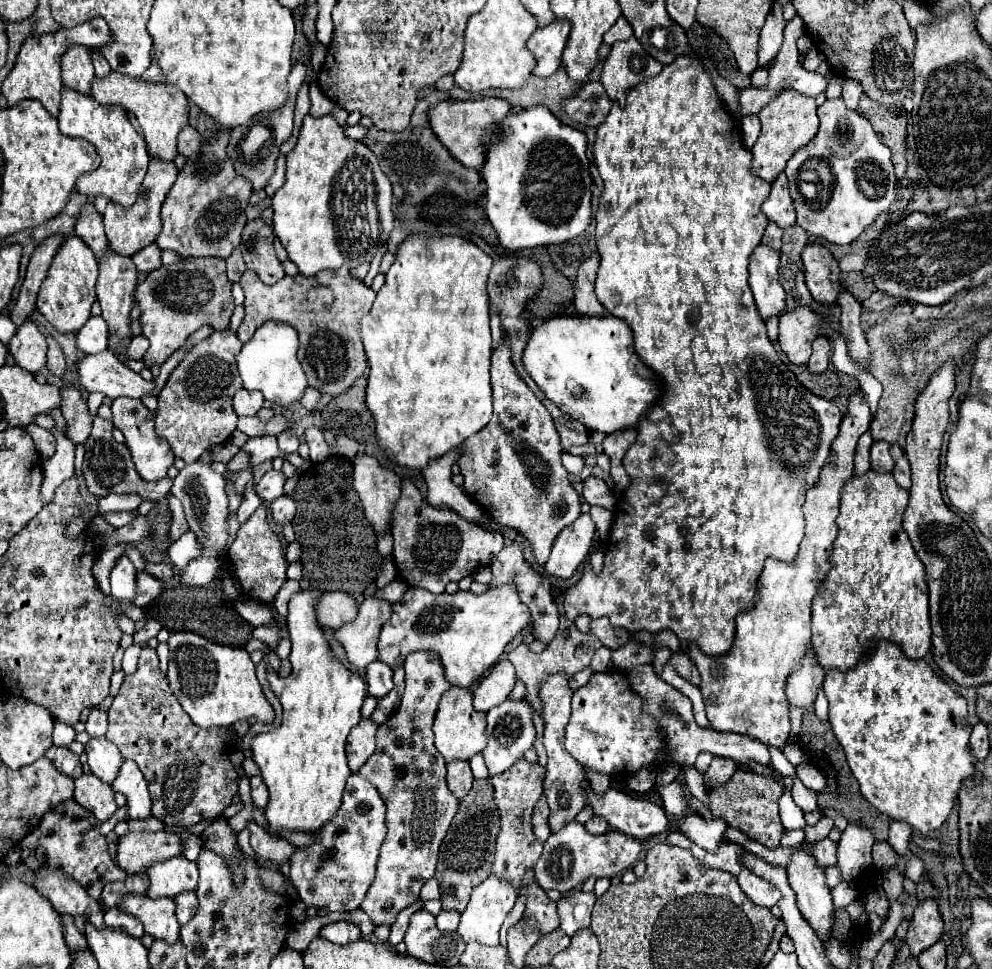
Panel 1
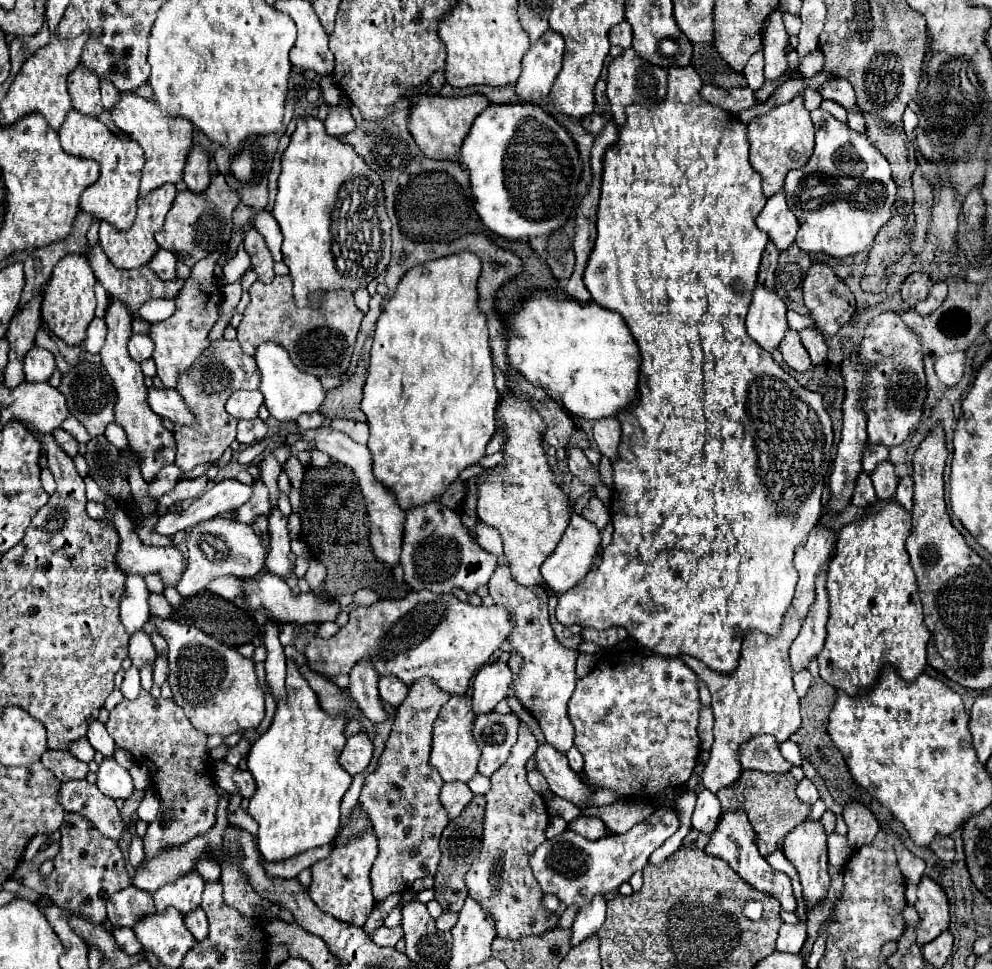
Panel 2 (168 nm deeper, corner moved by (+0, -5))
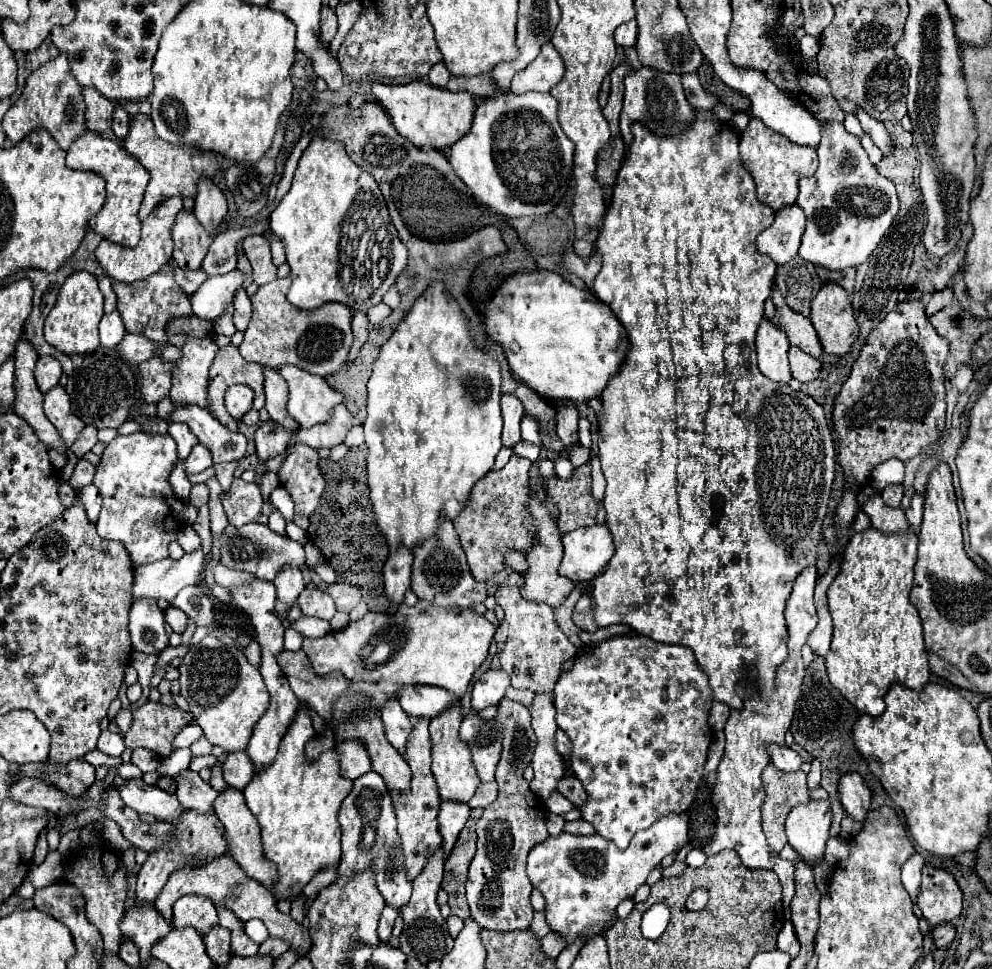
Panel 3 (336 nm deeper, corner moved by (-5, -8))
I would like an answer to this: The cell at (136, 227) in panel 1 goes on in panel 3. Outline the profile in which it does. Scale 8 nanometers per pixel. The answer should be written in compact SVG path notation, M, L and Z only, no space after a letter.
M170 197L164 199L156 211L152 211L144 221L142 221L142 239L136 247L122 247L110 239L104 239L98 249L96 249L96 259L100 261L102 269L116 281L132 283L138 279L144 279L152 273L156 273L162 265L170 263L172 259L172 239L170 239L170 229L174 225L174 219L178 211L182 209L182 197Z

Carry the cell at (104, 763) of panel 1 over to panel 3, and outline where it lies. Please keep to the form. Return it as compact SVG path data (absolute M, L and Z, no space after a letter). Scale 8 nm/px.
M126 779L124 785L118 787L118 793L130 809L138 813L150 813L160 821L172 821L184 811L174 795L156 785L146 785L142 779Z

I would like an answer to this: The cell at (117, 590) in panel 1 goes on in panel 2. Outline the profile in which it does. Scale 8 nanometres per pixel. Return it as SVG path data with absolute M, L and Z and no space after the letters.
M127 576L127 590L121 596L121 622L129 636L149 622L149 590L141 576Z

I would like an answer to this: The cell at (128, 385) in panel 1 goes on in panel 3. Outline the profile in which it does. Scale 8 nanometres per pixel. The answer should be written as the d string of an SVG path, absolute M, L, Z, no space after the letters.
M176 405L170 413L170 421L186 423L198 437L198 443L202 443L212 453L214 463L238 461L246 453L246 437L242 433L228 431L198 405Z

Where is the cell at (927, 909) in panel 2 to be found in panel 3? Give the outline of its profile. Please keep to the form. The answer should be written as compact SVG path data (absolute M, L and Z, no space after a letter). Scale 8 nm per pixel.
M924 867L918 907L930 927L952 923L962 911L962 891L954 877L942 869Z

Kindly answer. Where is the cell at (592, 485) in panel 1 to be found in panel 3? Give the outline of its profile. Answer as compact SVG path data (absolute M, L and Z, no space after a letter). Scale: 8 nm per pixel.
M558 407L558 425L556 425L556 433L560 437L560 441L564 443L564 449L572 449L576 445L580 445L578 439L578 411L576 407Z

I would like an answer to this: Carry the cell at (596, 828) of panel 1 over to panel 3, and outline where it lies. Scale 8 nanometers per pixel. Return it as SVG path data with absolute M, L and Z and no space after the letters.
M582 819L566 823L564 831L566 831L566 833L572 833L572 835L594 835L594 827L592 827L590 823L582 821Z

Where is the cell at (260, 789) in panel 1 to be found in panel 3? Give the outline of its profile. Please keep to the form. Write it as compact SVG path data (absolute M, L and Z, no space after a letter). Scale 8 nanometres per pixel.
M234 751L234 753L228 753L226 761L222 763L222 773L224 773L224 781L230 787L236 787L242 791L252 781L254 767L246 751Z

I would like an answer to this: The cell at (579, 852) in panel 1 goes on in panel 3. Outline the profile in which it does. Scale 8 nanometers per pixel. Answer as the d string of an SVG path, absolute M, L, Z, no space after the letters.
M688 813L666 815L650 829L636 831L628 849L620 851L600 835L580 837L562 833L548 837L528 855L528 877L546 899L546 919L552 931L560 933L566 943L572 943L580 933L592 937L610 925L610 917L622 899L634 897L636 889L646 883L648 873L668 853L678 851L688 839Z

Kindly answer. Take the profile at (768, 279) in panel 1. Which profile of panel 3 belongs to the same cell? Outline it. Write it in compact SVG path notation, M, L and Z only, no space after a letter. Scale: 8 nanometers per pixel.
M762 319L758 331L756 331L756 353L758 353L758 367L760 371L776 381L786 385L790 381L790 367L788 367L788 339L786 333L780 331L780 327L774 327L770 319Z

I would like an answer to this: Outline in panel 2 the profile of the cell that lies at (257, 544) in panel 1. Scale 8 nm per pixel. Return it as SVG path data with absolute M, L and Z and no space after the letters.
M259 468L259 476L255 478L255 484L253 484L251 498L239 508L237 514L239 514L237 520L245 522L245 524L251 524L257 514L269 514L269 494L261 480L261 468Z

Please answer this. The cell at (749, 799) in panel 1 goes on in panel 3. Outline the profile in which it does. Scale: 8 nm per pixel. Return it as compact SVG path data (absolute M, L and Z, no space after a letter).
M768 765L762 773L764 783L764 803L762 803L762 829L768 839L770 853L778 855L786 845L784 823L786 815L798 805L810 801L810 791L806 787L806 773L782 773L774 765Z

